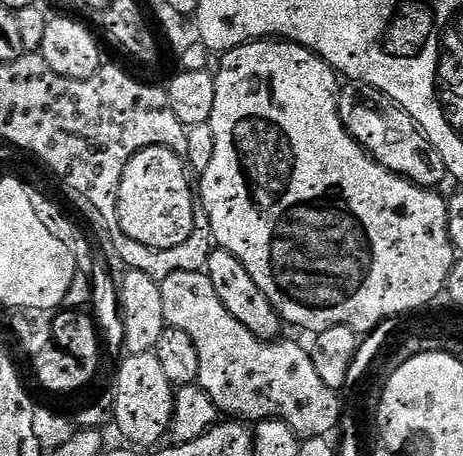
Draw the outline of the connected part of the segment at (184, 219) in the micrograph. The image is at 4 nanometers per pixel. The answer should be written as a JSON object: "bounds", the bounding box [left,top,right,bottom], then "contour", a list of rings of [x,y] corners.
{"bounds":[115,147,201,253],"contour":[[[145,147],[145,151],[137,151],[137,155],[131,157],[129,163],[122,169],[118,199],[115,203],[116,221],[127,238],[141,243],[141,247],[154,253],[168,253],[174,249],[180,249],[189,240],[201,220],[201,213],[197,208],[196,190],[192,182],[191,185],[187,182],[186,172],[188,173],[188,170],[184,162],[165,147]]]}

